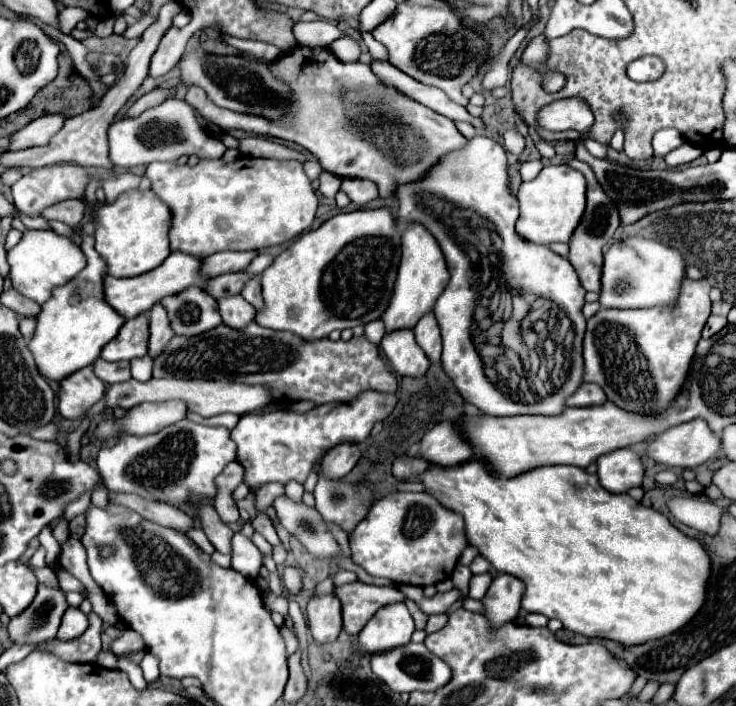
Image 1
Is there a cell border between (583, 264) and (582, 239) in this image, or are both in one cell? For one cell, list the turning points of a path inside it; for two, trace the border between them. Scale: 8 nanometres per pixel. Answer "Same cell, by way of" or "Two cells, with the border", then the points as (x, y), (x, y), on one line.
Same cell, by way of (584, 252)

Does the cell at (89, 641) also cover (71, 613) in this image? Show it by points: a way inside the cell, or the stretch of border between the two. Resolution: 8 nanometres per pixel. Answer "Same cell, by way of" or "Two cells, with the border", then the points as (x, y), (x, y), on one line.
Two cells, with the border (56, 639), (61, 640), (62, 642), (69, 642), (82, 636), (82, 634), (86, 632), (89, 626), (89, 618), (87, 616)

